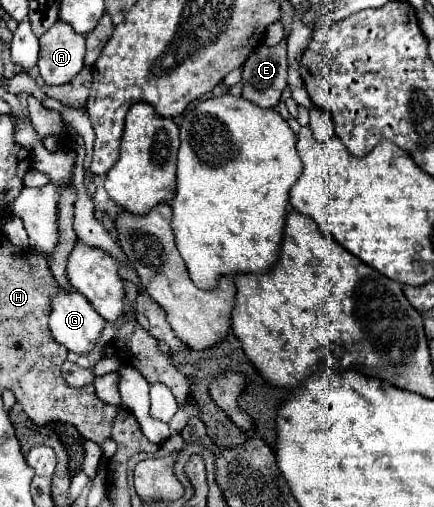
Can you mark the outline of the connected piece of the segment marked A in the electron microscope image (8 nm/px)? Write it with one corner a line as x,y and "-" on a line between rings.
57,20
39,38
39,72
47,84
67,84
83,68
85,36

